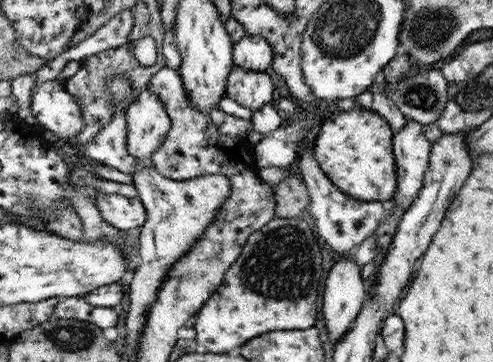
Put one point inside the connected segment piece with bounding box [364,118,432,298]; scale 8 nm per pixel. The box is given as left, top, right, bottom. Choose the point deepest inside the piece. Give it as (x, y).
(412, 148)

